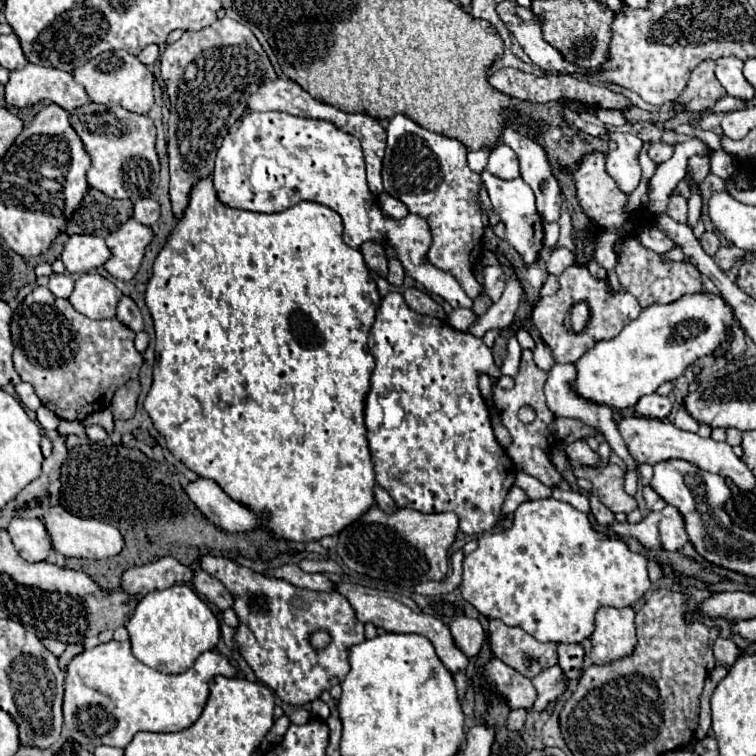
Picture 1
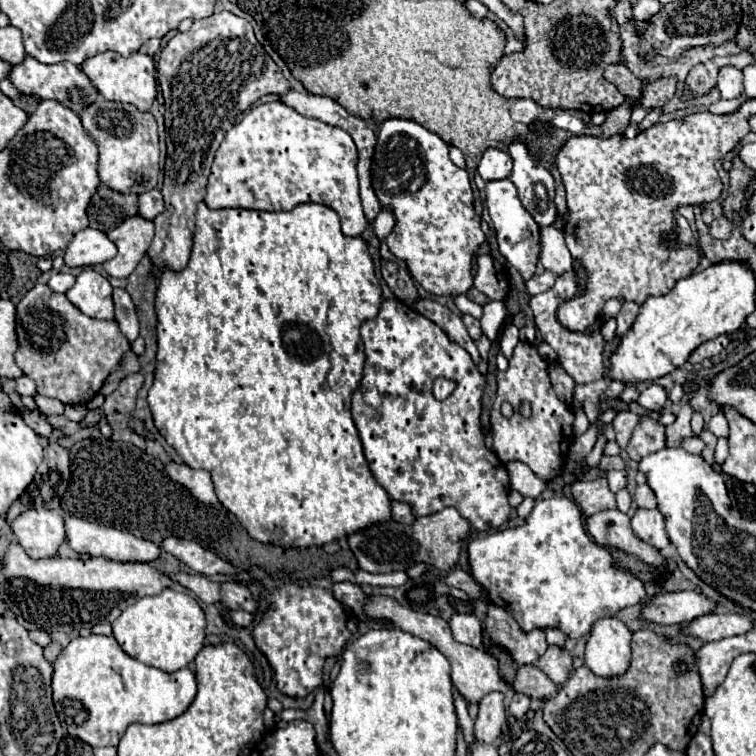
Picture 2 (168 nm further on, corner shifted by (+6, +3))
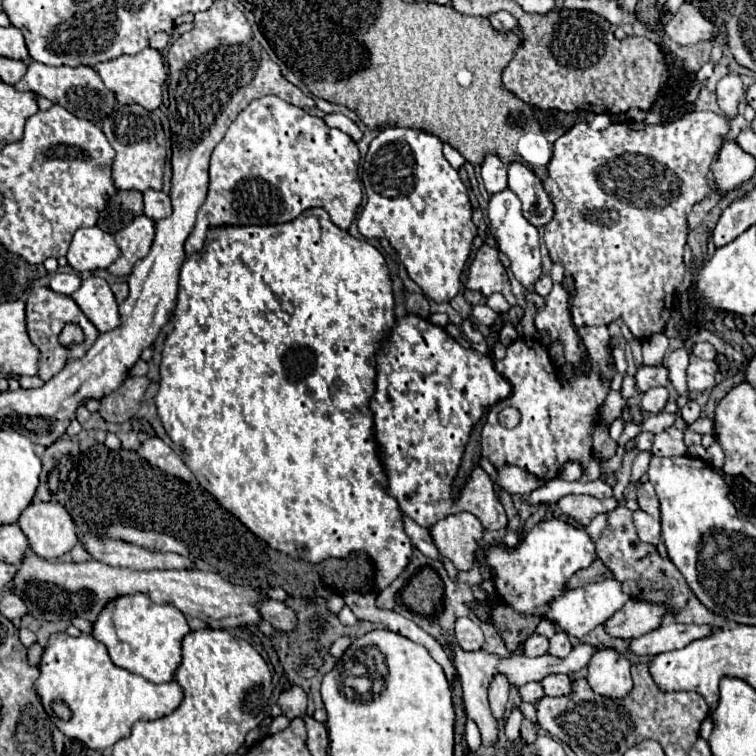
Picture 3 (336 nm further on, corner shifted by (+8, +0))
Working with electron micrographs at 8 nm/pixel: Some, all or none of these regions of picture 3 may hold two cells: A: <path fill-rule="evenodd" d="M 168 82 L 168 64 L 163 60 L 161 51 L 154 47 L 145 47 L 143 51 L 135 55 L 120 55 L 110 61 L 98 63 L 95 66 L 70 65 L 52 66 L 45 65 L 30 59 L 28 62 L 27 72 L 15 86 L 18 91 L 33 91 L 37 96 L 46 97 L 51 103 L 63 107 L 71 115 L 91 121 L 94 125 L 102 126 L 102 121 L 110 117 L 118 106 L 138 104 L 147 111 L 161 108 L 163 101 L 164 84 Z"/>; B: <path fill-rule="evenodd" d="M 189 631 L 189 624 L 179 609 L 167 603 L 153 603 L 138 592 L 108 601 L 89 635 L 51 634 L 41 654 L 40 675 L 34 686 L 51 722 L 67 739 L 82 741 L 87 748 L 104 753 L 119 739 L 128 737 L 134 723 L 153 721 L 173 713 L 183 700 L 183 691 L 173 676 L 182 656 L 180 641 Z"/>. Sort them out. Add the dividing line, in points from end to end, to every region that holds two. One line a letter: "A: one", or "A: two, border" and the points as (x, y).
A: two, border (94, 66), (93, 68), (100, 79), (114, 93), (119, 104)
B: two, border (89, 634), (104, 646), (110, 660), (117, 666), (140, 674), (152, 682), (172, 680)

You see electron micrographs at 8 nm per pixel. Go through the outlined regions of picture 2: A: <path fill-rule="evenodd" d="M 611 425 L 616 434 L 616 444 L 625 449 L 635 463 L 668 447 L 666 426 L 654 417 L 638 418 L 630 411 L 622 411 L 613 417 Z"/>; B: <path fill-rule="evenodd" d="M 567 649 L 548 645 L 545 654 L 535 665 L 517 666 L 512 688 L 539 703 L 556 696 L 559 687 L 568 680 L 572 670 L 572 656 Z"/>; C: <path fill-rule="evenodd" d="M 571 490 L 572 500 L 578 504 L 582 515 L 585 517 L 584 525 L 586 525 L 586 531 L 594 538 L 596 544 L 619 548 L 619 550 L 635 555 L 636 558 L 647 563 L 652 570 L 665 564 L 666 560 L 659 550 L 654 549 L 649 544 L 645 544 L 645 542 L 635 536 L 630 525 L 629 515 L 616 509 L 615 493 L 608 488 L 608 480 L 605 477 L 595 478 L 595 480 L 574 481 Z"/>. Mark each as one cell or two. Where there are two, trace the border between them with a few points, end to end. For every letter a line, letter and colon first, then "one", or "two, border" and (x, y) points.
A: two, border (639, 418), (633, 426), (625, 448)
B: two, border (533, 665), (546, 676), (558, 687)
C: two, border (615, 509), (608, 508), (596, 511), (585, 518)

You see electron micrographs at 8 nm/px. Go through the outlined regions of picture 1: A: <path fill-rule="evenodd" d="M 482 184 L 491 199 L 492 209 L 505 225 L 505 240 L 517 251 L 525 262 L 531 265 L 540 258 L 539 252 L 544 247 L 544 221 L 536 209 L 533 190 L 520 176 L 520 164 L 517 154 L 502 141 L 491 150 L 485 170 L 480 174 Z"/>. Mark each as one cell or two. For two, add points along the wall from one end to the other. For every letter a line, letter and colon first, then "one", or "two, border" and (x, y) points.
A: two, border (485, 170), (500, 178), (512, 179), (520, 176)

